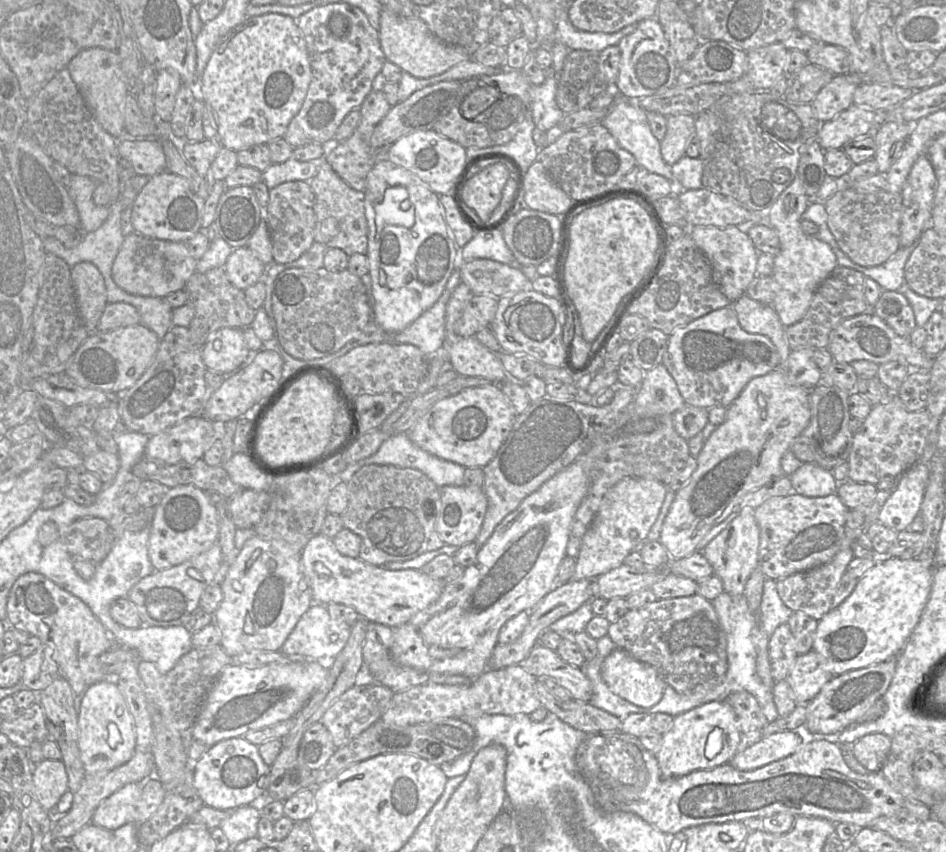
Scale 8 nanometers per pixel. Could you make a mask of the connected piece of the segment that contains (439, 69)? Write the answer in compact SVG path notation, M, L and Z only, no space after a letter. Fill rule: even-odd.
M386 8L381 10L378 32L386 60L417 78L442 74L461 62L473 59L463 47L439 40L422 20L405 18Z

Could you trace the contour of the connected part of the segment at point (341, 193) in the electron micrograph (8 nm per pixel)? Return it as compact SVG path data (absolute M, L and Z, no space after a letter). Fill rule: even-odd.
M325 157L318 160L317 174L308 182L315 195L314 242L328 248L343 250L348 256L366 255L368 251L368 224L365 215L363 191L351 188L331 167Z

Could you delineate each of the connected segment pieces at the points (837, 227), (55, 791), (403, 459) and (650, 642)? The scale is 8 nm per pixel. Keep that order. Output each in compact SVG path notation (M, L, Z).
M842 187L824 202L827 225L839 248L856 264L863 267L881 265L900 248L902 218L901 193L858 191Z
M43 759L32 771L35 796L48 812L68 790L68 777L62 760Z
M399 433L389 437L385 440L379 449L371 456L359 460L340 472L339 478L341 482L347 483L352 476L366 465L394 465L400 468L413 468L424 473L431 481L433 481L438 487L443 486L461 486L464 485L464 472L465 467L457 463L441 459L434 456L425 450L414 444L407 433Z
M694 594L691 596L684 596L684 597L677 597L677 598L670 598L670 599L658 599L655 602L649 603L648 605L639 608L639 609L631 609L629 610L625 615L623 615L617 622L615 623L610 623L609 625L609 629L608 629L608 633L607 636L610 637L610 639L615 643L615 645L623 650L625 650L626 652L628 652L632 657L634 657L635 659L637 659L640 662L646 663L651 665L652 667L654 667L658 673L661 675L661 677L663 678L663 680L666 682L667 685L670 685L671 687L673 687L675 689L675 691L681 695L704 695L703 698L698 698L697 700L702 700L702 704L706 703L712 699L715 699L716 697L718 697L721 693L724 692L724 681L726 679L726 672L728 670L728 658L727 658L727 636L726 633L719 621L718 615L714 609L714 606L712 605L711 601L707 600L706 598L704 598L703 596L700 596L698 594Z

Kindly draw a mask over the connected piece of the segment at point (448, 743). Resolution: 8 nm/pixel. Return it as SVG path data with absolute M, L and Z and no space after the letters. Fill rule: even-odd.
M437 718L409 726L395 726L377 720L349 743L335 749L328 762L313 772L313 787L319 786L342 772L347 767L383 754L413 754L440 766L471 751L476 740L476 733L468 722L456 718Z

